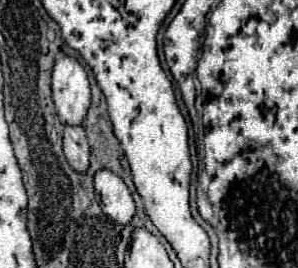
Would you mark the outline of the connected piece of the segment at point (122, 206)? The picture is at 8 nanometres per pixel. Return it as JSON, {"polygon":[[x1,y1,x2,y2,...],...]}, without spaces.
{"polygon":[[95,171,95,195,103,213,117,223,129,223,135,215,133,197,119,175,113,171]]}

